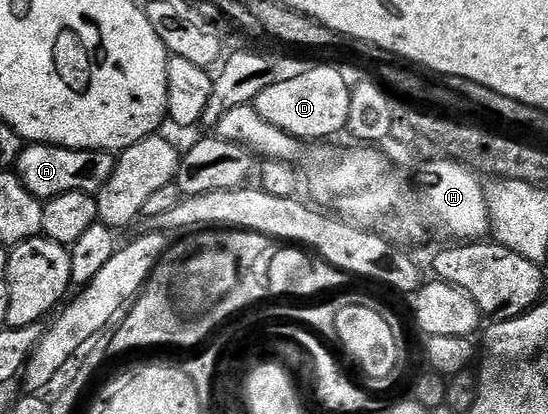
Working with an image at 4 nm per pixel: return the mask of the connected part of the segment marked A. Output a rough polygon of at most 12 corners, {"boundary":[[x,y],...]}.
{"boundary":[[23,145],[18,178],[43,200],[97,195],[114,171],[108,150]]}

